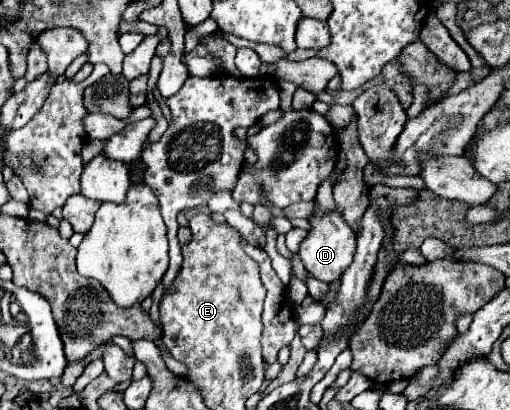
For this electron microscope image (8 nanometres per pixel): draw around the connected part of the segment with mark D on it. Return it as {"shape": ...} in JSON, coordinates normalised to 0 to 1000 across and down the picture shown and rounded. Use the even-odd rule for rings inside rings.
{"shape":[[[663,515],[643,520],[635,529],[624,529],[616,520],[604,539],[612,549],[612,559],[608,559],[604,578],[588,593],[588,617],[584,622],[588,622],[600,661],[612,676],[620,676],[624,685],[647,695],[647,685],[663,685],[671,676],[671,666],[682,656],[686,637],[694,632],[694,588],[698,588],[698,573],[678,549],[678,539],[671,534],[671,524]]]}

